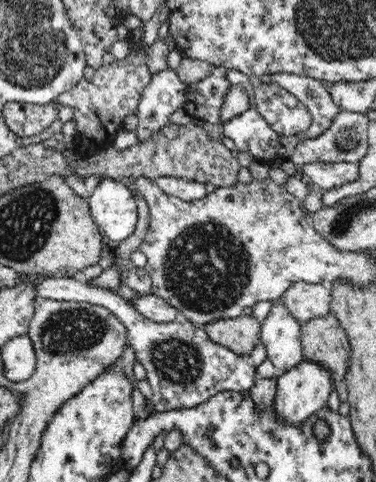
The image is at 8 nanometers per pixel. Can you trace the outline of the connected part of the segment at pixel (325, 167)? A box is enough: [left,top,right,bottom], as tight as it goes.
[300,162,359,190]

